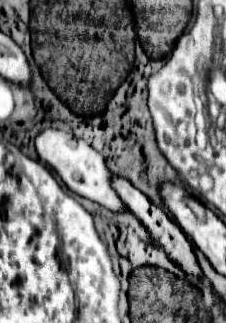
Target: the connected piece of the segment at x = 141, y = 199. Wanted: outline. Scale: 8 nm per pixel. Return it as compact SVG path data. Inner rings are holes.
M114 177L114 189L118 189L118 195L126 201L128 209L146 225L152 239L160 243L178 267L186 269L186 273L194 273L196 277L204 277L196 263L192 243L158 205L154 205L140 189L134 189L134 185L122 177Z

